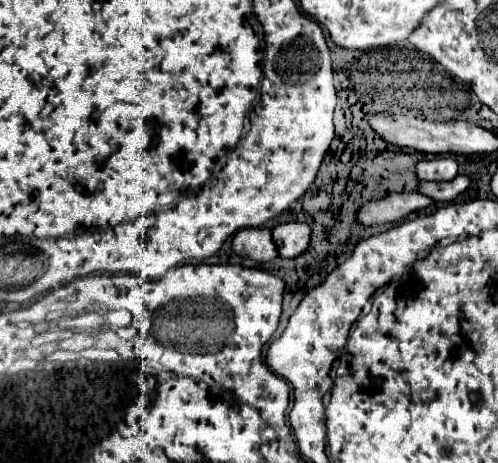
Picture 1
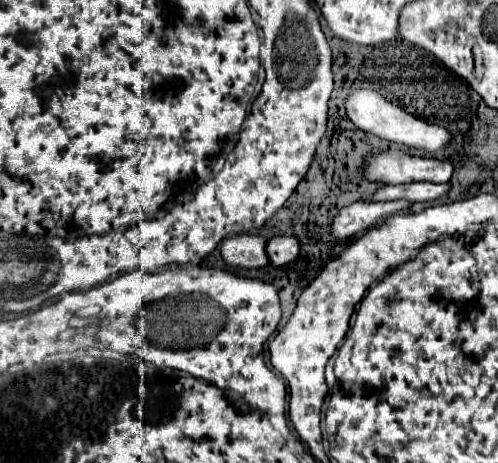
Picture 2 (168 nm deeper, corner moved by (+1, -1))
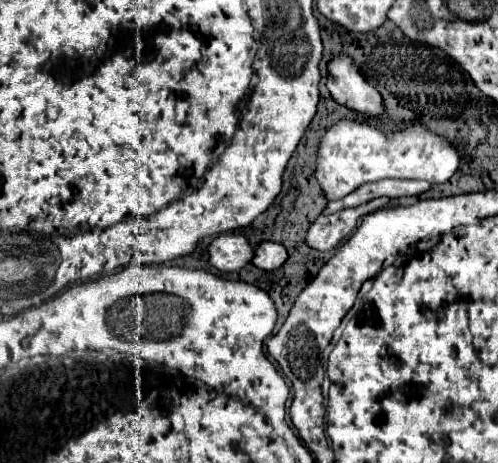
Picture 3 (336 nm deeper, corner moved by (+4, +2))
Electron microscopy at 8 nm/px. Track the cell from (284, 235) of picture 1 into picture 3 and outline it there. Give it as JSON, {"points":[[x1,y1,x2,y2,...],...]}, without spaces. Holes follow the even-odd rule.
{"points":[[265,240,257,246,255,250,255,258,253,258,253,264,261,270,277,270,285,260,287,260,287,248,279,242,271,242,271,240]]}

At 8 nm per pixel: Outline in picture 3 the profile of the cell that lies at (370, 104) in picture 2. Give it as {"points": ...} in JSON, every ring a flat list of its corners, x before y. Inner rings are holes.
{"points":[[339,56,329,64,327,88,333,100,365,116,381,116,385,104,381,94,359,74,349,56]]}

